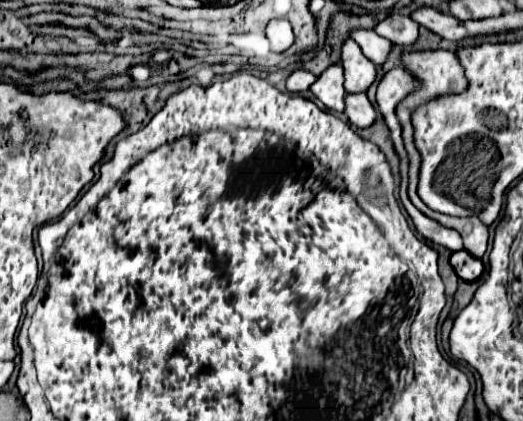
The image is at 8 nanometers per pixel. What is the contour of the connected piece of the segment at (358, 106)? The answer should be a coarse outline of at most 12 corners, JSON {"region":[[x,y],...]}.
{"region":[[367,94],[345,96],[345,116],[353,126],[367,128],[377,112]]}

